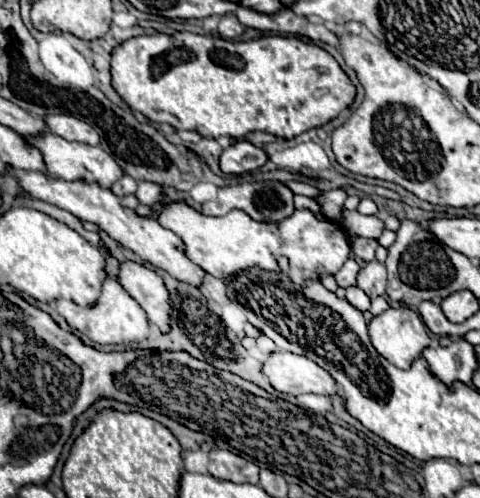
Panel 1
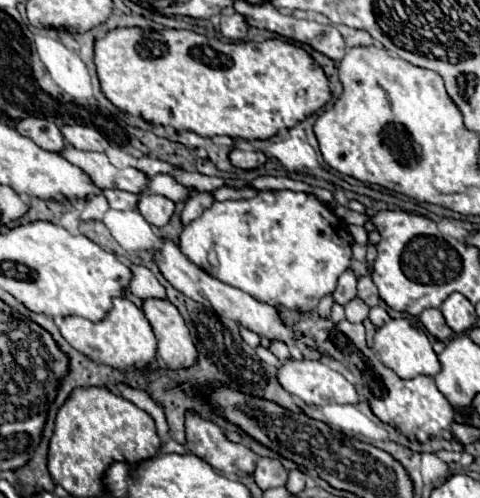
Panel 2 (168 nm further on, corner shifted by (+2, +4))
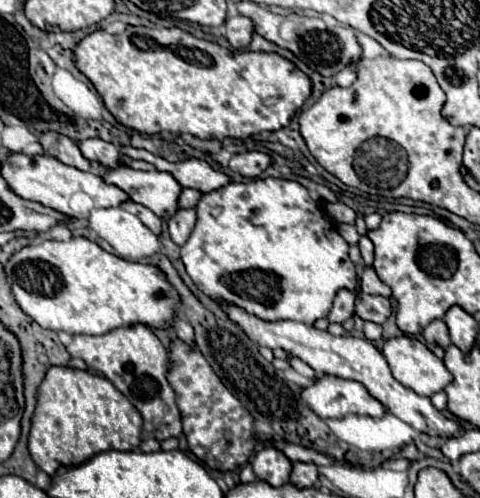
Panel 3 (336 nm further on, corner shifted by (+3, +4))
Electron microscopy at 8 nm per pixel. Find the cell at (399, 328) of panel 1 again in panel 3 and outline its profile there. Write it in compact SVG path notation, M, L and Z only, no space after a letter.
M394 336L394 338L388 338L384 342L384 348L382 348L382 354L386 358L386 362L390 364L390 370L392 370L392 376L404 384L406 388L414 390L416 394L420 396L430 396L438 390L442 390L450 380L452 380L452 374L446 370L444 362L440 358L436 358L418 338L414 336Z

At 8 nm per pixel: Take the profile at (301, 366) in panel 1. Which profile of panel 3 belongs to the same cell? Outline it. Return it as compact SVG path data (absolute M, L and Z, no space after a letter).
M318 376L310 386L302 388L300 396L320 418L340 418L346 414L382 418L386 414L386 408L364 386L336 376Z

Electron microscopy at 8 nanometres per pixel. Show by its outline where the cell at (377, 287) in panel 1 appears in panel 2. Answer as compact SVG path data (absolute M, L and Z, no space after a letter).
M361 276L359 282L357 282L357 296L367 304L367 306L377 306L381 300L379 300L379 294L377 294L377 286L373 284L371 276Z

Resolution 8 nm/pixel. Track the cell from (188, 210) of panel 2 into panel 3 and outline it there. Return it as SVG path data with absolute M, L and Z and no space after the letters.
M194 208L178 210L178 212L168 220L168 228L170 228L172 240L174 240L178 246L182 246L182 244L188 240L188 236L190 236L194 224L196 224L196 210L194 210Z

